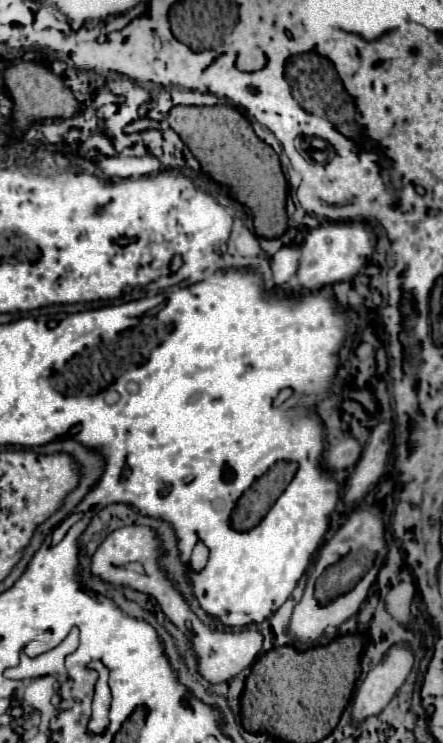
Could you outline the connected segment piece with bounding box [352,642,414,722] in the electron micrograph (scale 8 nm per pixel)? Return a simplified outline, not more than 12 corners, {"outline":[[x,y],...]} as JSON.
{"outline":[[394,644],[354,694],[354,722],[378,714],[414,666]]}

